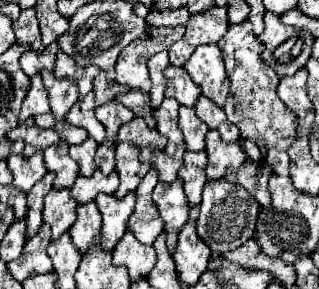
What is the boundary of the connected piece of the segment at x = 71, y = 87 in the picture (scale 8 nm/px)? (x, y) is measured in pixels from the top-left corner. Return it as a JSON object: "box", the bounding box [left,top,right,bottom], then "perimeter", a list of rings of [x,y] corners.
{"box":[43,70,77,120],"perimeter":[[[43,70],[43,84],[49,92],[49,102],[51,102],[51,114],[55,116],[55,120],[63,120],[67,110],[77,102],[77,86],[73,80],[59,80],[53,76],[53,72]]]}

